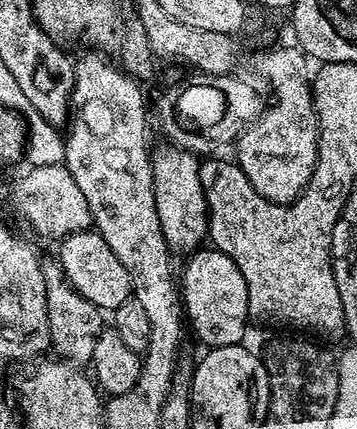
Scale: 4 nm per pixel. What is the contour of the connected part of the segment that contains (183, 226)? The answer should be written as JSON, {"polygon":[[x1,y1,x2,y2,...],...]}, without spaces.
{"polygon":[[164,145,151,157,153,169,153,189,155,190,155,208,161,221,163,236,172,252,185,251,191,253,208,238,207,202,201,185,199,168,201,159,198,154,172,146]]}

